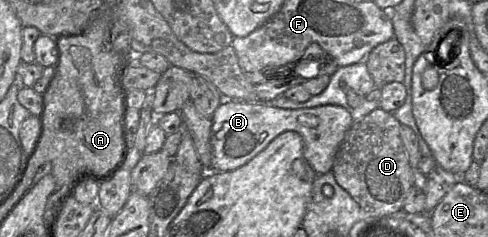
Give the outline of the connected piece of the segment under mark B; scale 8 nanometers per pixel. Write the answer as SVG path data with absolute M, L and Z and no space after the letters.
M224 99L221 104L217 107L215 110L213 117L212 117L212 126L211 126L211 137L210 137L210 143L212 146L212 161L211 161L211 168L206 170L212 170L212 171L231 171L234 170L248 161L250 161L252 158L254 158L259 152L261 152L274 138L276 138L279 134L285 131L296 131L298 132L303 140L303 153L304 157L312 167L312 169L315 171L317 175L319 174L326 174L329 171L332 171L333 164L334 164L334 158L337 153L337 150L339 148L339 145L344 139L344 136L346 132L350 129L353 119L350 115L350 113L343 107L338 105L321 105L317 107L312 108L301 108L301 109L284 109L284 108L278 108L276 106L271 105L269 102L246 102L246 101L239 101L239 100L233 100L233 99Z

